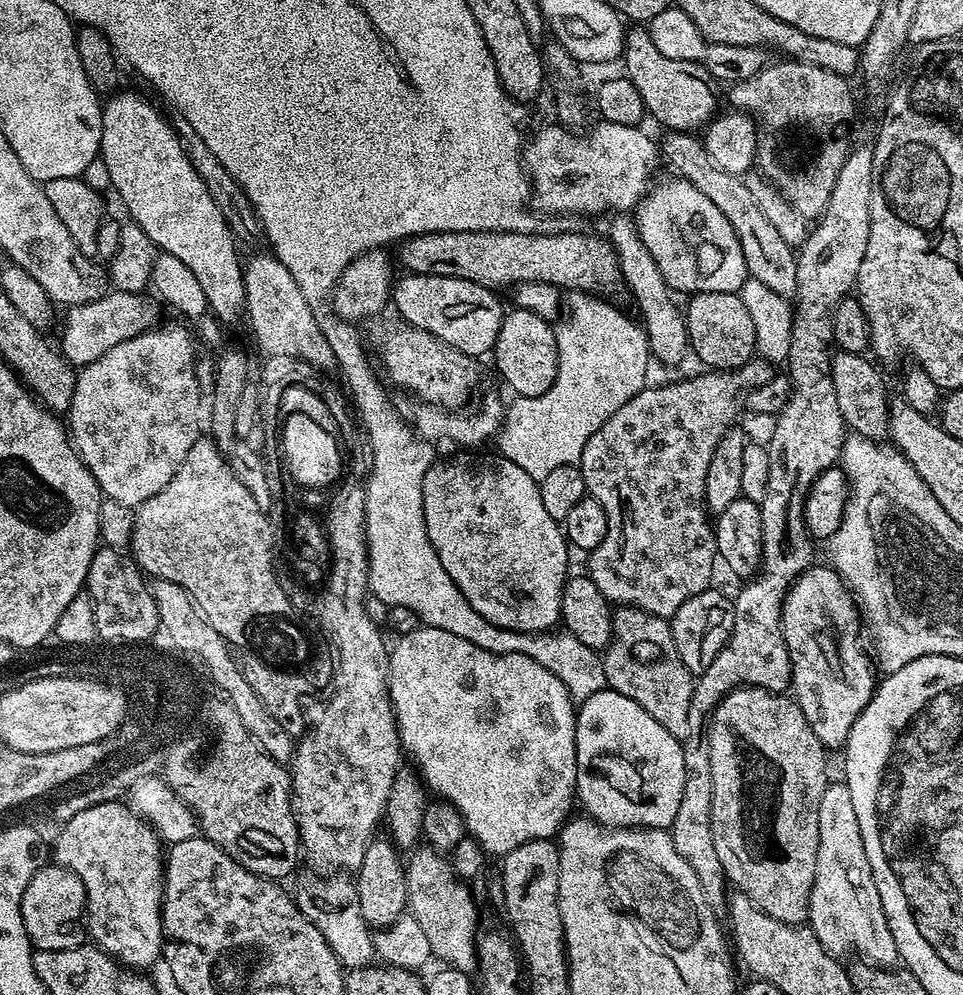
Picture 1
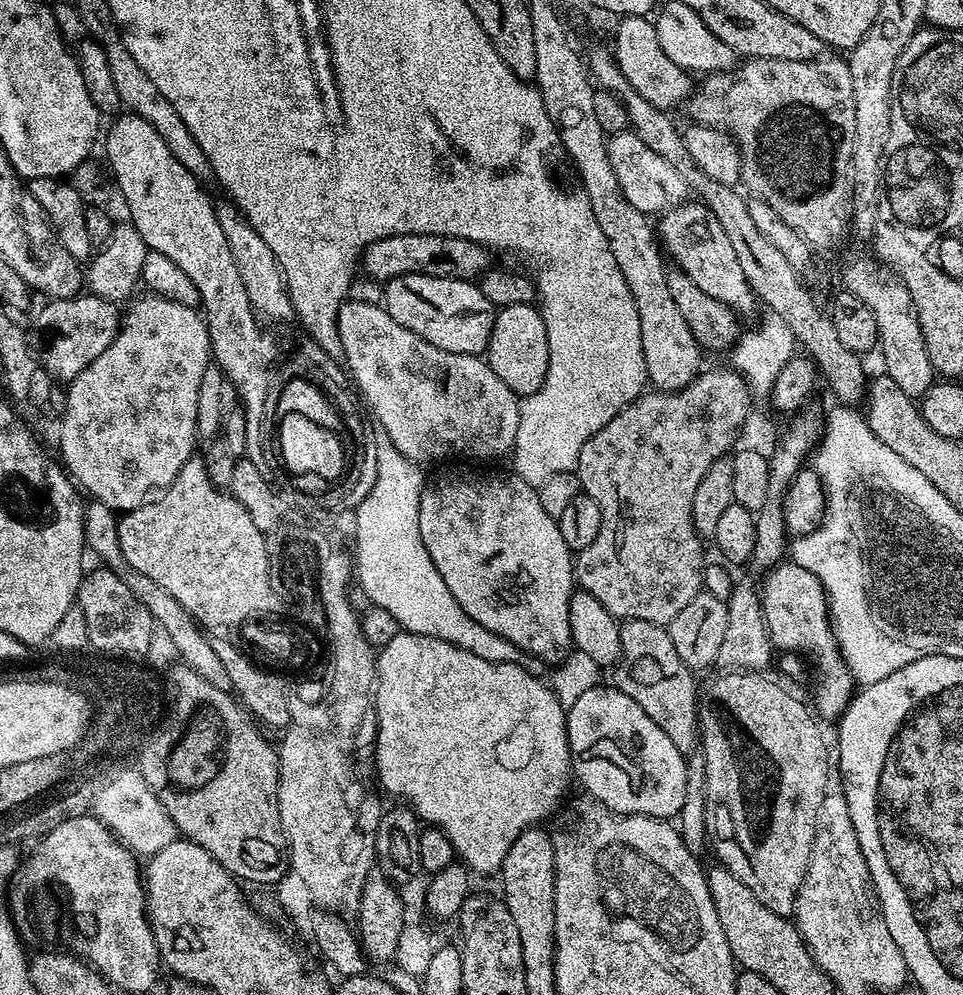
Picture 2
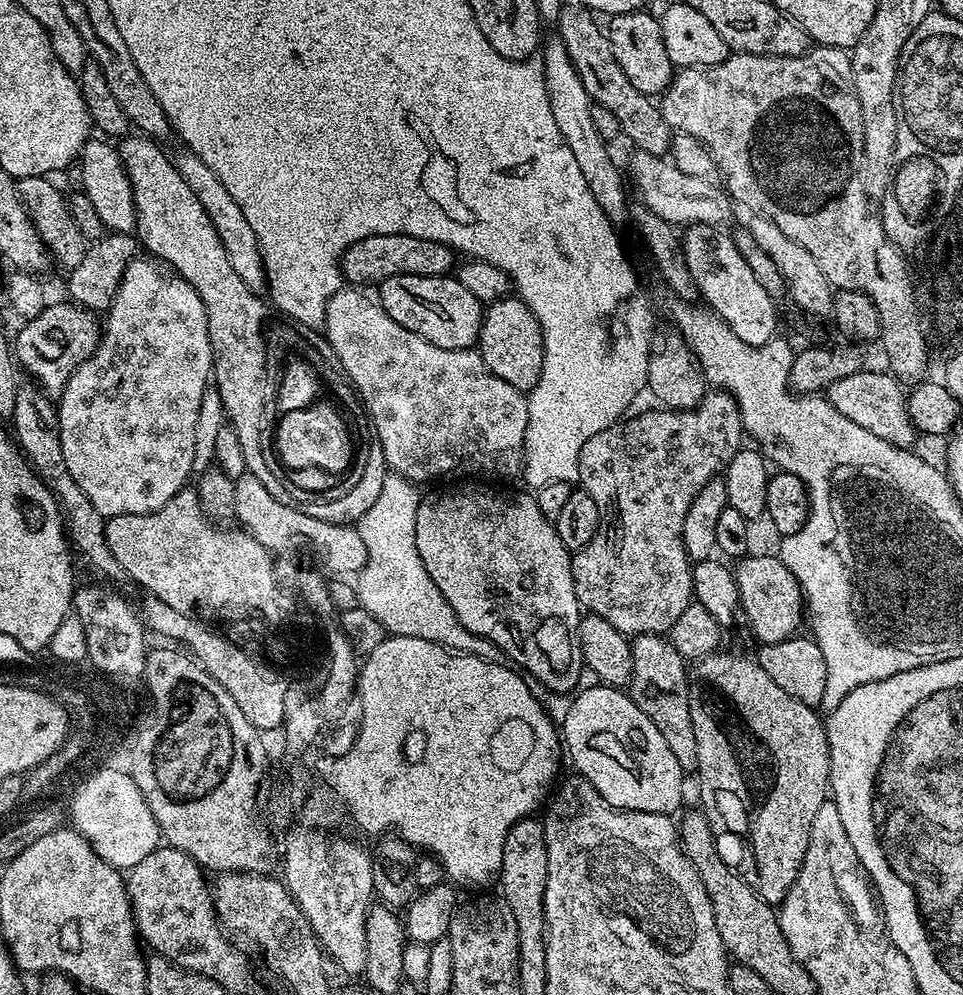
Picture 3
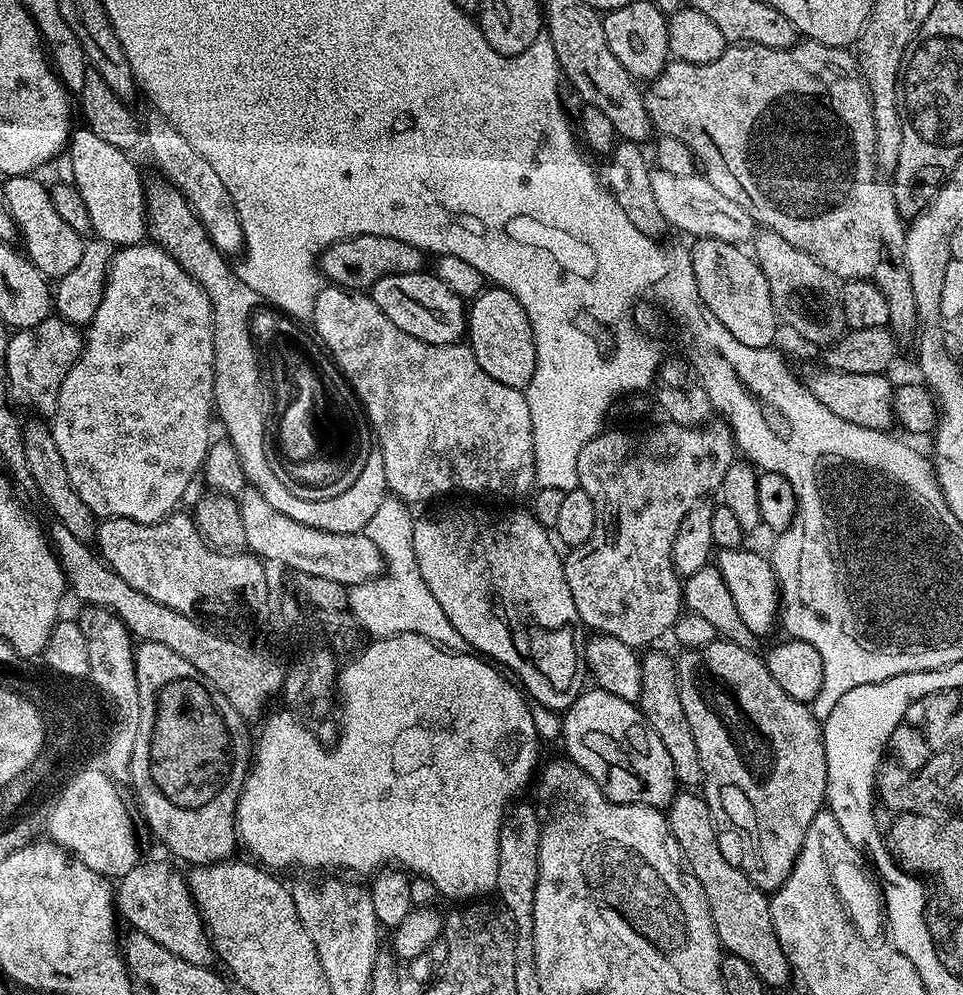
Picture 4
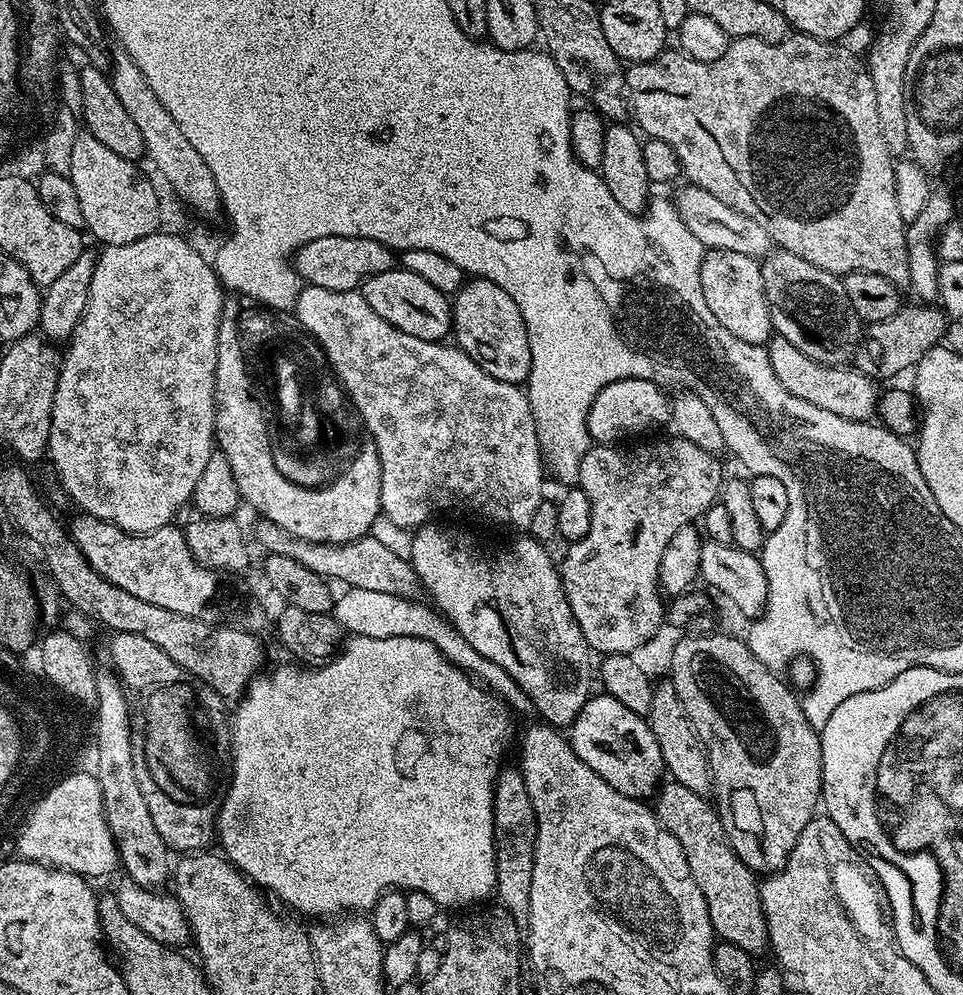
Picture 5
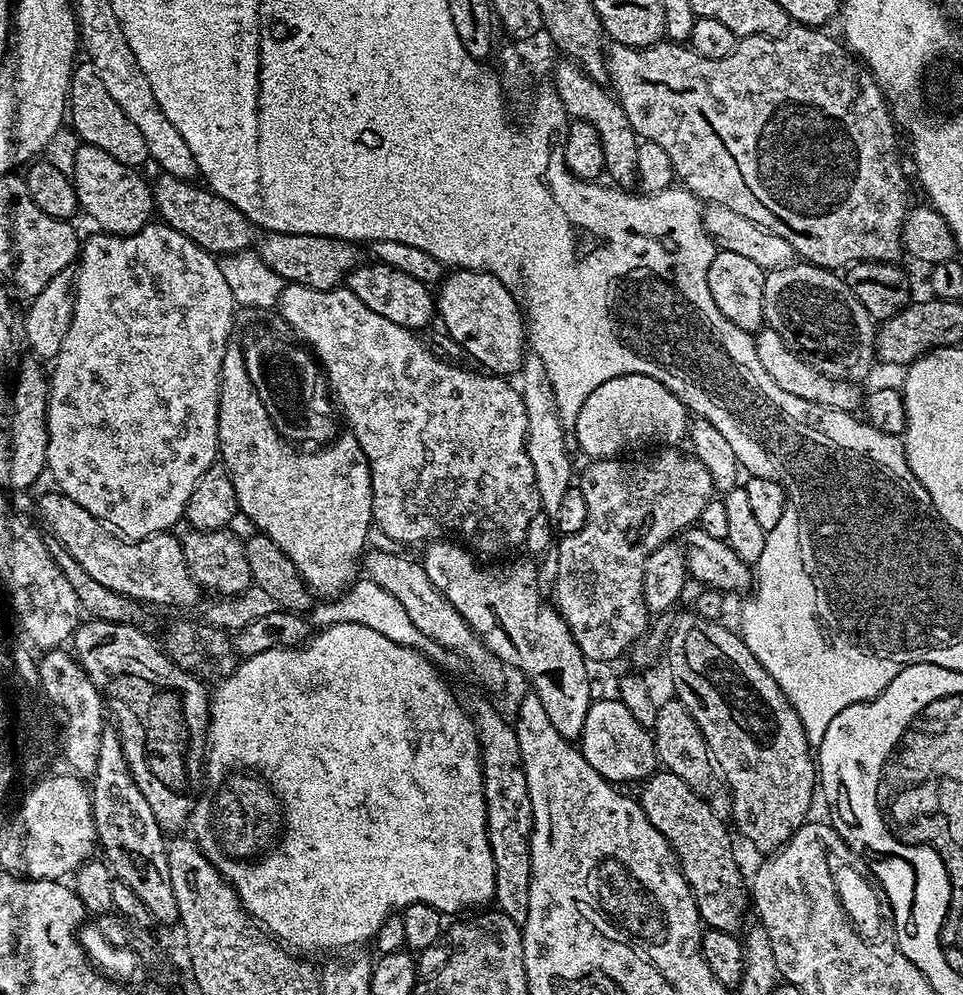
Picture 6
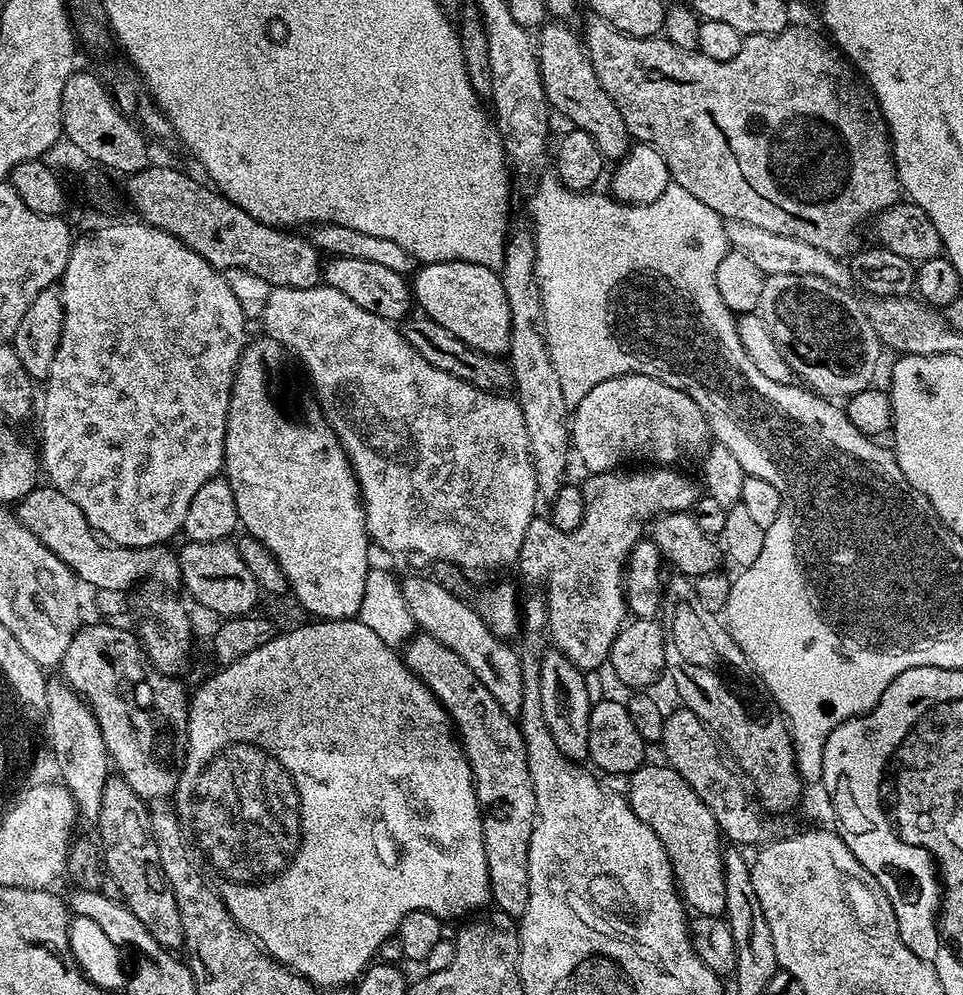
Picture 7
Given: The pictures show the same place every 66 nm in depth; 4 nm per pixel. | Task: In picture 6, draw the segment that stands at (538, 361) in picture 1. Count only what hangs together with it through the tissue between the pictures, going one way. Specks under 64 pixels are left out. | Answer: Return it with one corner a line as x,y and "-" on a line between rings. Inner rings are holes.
461,268
449,271
440,281
438,291
434,296
438,320
444,323
443,331
462,346
465,357
477,360
481,364
477,365
491,375
515,377
526,355
526,320
513,289
489,272

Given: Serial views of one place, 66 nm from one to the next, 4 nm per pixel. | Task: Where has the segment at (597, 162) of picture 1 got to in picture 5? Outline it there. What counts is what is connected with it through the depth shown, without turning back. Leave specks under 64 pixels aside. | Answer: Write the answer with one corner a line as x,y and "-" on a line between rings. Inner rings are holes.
685,183
684,189
677,196
674,196
674,203
682,222
690,226
690,234
698,238
698,242
704,244
705,249
717,248
718,250
734,250
734,254
746,254
763,258
773,251
774,245
772,239
754,222
754,218
746,218
738,210
726,206
710,190
702,190
697,184

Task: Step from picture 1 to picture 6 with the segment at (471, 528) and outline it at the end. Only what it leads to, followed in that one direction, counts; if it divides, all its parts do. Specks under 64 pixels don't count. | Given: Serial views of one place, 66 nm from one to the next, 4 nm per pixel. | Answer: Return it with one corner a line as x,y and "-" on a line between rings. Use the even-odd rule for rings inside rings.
437,538
423,549
424,556
422,555
422,563
426,570
426,578
430,578
430,582
434,582
436,589
446,597
450,602
450,606
454,606
454,610
458,610
458,614
462,614
462,618
466,618
466,622
474,630
474,634
478,634
478,638
484,645
496,655
501,662
504,663
509,669
520,668
520,672
529,680
531,691
538,694
538,698
542,698
542,707
546,709
546,714
550,718
550,722
554,726
554,730
558,730
558,734
562,734
562,738
571,740
573,742
579,741
582,734
582,726
586,726
586,714
588,707
591,706
594,699
592,693
592,684
588,681
588,668
589,665
584,659
582,650
578,650
578,642
574,642
574,638
570,634
570,630
566,626
566,622
560,616
560,610
556,607
555,603
544,601
544,596
540,593
540,576
536,573
536,564
532,560
512,560
509,564
492,564
496,562
484,562
488,564
476,564
477,557
463,543
455,542
451,544
451,539

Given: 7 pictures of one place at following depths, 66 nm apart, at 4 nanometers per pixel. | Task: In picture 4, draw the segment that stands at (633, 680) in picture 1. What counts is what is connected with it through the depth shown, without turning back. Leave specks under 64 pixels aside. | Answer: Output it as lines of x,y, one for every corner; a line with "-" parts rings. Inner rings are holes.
656,650
645,651
640,662
642,694
638,707
658,734
658,738
662,738
662,746
666,746
666,754
670,754
670,762
674,762
674,774
677,781
685,789
696,790
704,782
702,758
698,758
698,746
694,746
694,734
690,734
690,722
686,722
686,714
682,710
680,682
676,675
676,660
668,657
664,652
652,651

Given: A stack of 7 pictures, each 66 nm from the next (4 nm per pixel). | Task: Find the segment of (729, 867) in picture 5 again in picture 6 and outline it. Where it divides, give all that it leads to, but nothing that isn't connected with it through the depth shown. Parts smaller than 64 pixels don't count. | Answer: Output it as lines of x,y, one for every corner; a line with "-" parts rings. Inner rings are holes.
657,770
639,788
638,799
650,826
661,832
676,851
676,861
694,894
701,921
708,928
739,933
744,907
749,907
750,900
746,895
746,876
740,873
740,864
732,853
725,817
719,816
711,804
694,794
673,772

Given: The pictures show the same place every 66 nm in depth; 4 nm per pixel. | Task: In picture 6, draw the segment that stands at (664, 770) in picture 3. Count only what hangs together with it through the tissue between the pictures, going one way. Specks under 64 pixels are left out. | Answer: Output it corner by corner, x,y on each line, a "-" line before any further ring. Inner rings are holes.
619,698
612,700
593,699
586,714
586,726
582,726
582,734
578,741
580,752
602,774
602,778
611,780
617,786
628,786
631,780
643,782
657,771
656,741
649,729
643,728
630,714
630,710

